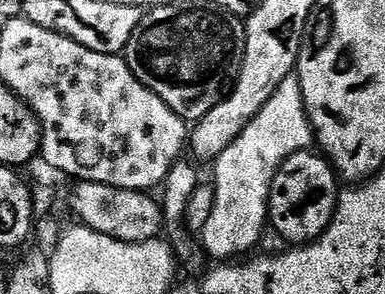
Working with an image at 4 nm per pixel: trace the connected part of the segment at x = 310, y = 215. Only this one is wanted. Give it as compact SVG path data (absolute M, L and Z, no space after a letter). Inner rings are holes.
M314 150L298 151L284 159L279 170L276 171L271 182L271 192L267 198L267 214L270 226L275 226L275 231L283 239L288 239L291 245L306 245L315 242L322 235L325 228L331 224L331 218L335 216L337 202L337 172L330 162L322 154L314 155Z

